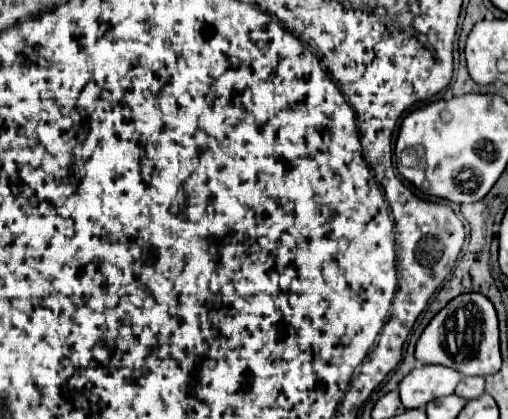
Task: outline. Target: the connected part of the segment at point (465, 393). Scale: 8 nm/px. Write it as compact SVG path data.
M463 377L461 383L457 385L455 393L463 399L475 399L485 393L485 379L483 377Z

